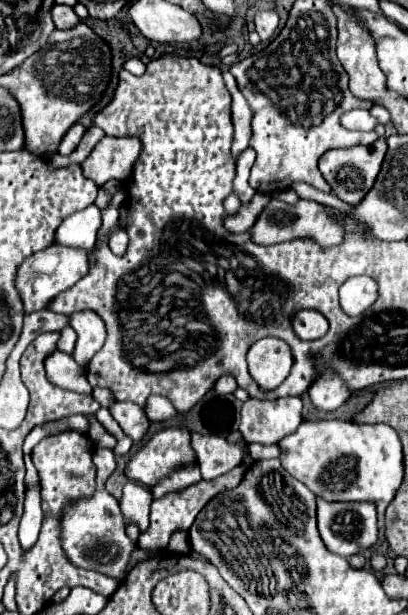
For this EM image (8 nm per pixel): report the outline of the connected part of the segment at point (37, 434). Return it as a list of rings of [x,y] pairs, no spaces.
[[[43,425],[43,427],[39,427],[39,429],[33,429],[33,431],[25,437],[25,443],[23,443],[23,453],[25,453],[25,455],[31,455],[33,447],[35,447],[41,439],[45,439],[47,435],[53,435],[53,429],[51,429],[51,427],[47,427],[47,425]]]

